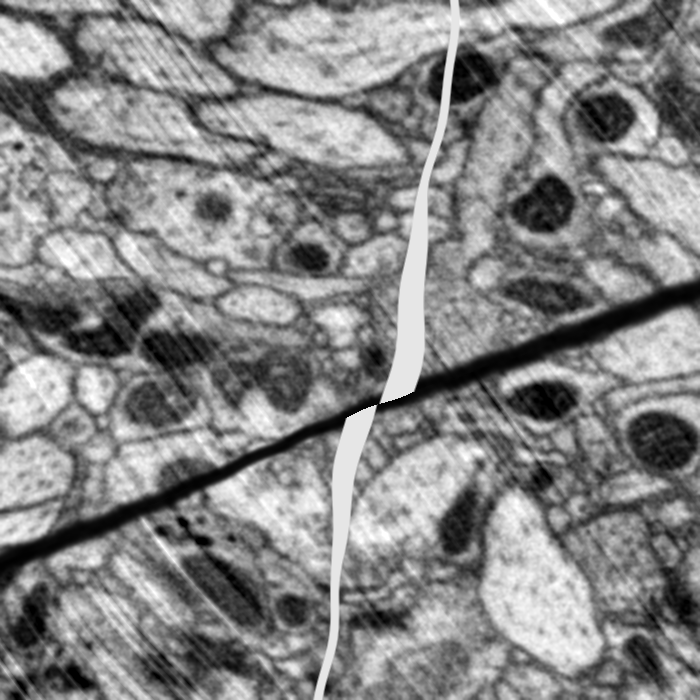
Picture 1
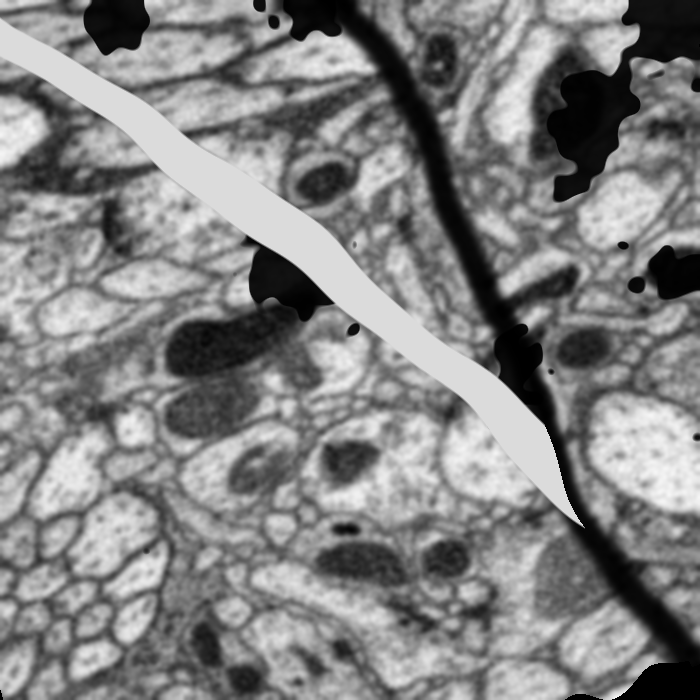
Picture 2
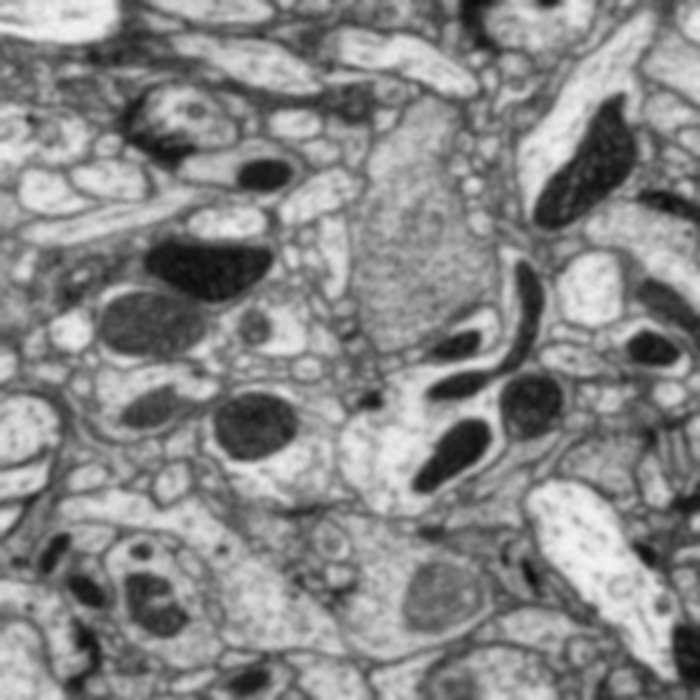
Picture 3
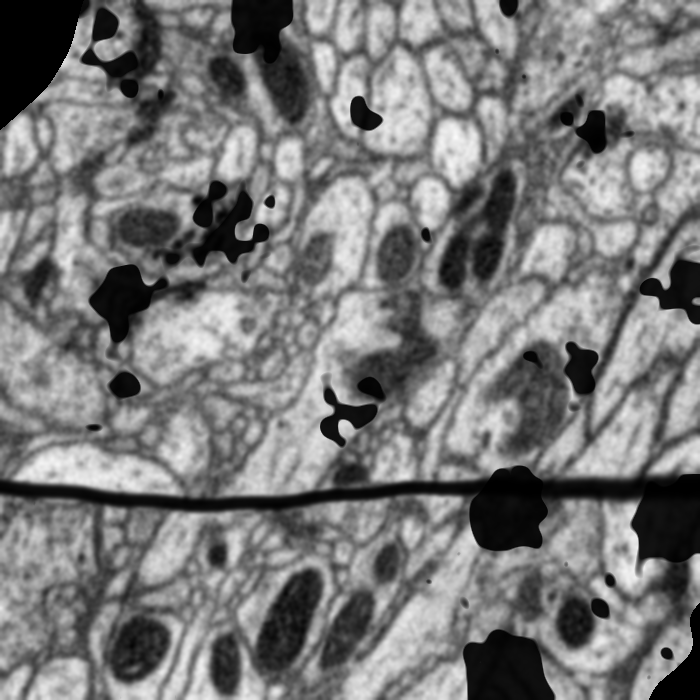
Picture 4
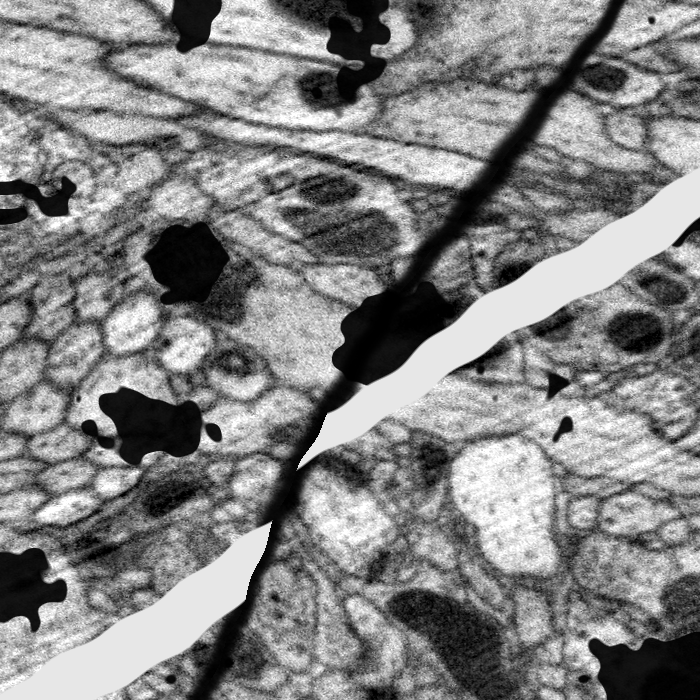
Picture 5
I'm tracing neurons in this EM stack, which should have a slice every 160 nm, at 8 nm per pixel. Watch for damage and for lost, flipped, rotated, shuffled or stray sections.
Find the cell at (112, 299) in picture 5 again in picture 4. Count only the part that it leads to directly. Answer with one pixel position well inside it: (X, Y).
(491, 110)

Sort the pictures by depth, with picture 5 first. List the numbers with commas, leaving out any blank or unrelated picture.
5, 4, 1, 2, 3

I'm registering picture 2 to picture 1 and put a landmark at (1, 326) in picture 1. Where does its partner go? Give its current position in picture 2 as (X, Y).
(43, 402)

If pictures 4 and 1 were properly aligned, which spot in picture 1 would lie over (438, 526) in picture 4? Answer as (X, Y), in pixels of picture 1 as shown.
(450, 242)

